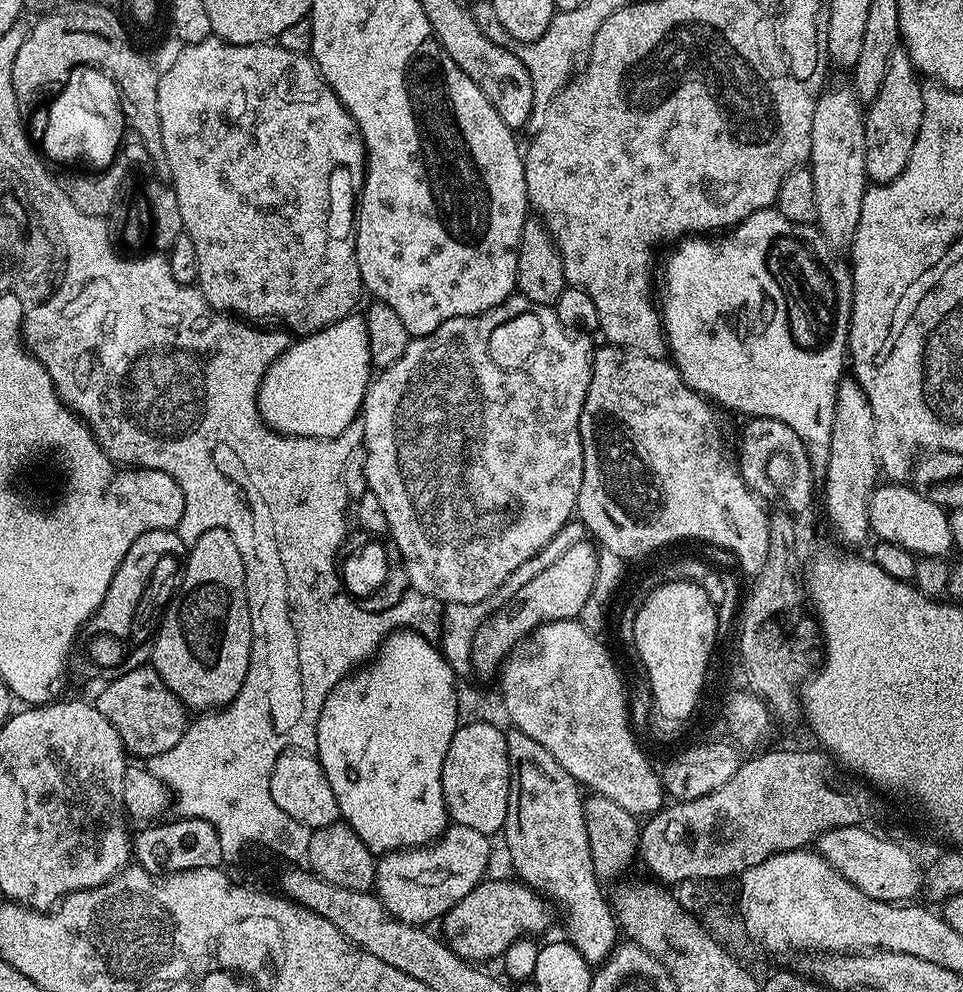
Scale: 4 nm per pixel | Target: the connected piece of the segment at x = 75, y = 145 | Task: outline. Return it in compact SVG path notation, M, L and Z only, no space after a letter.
M84 65L72 70L58 91L46 114L42 132L43 155L48 160L54 156L69 158L72 163L84 157L96 167L93 169L107 169L116 159L126 133L123 97L116 83L99 68Z

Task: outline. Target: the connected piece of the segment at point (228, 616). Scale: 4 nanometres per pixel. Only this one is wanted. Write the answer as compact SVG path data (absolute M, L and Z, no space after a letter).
M206 530L202 538L189 547L178 591L164 610L151 648L151 667L158 670L162 682L170 686L172 693L189 710L223 710L235 698L238 690L242 690L252 653L252 619L244 589L242 554L238 554L238 546L234 546L234 538L230 538L226 530Z

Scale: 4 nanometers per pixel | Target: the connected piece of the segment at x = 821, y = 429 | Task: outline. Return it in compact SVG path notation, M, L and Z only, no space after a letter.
M775 207L763 208L750 214L735 228L723 233L724 240L712 238L684 238L675 245L664 264L664 297L659 297L658 307L664 321L664 339L670 359L682 378L695 392L713 401L721 400L728 408L741 412L744 418L770 418L790 426L808 451L812 472L817 478L826 474L830 458L830 430L836 409L836 388L846 372L848 356L848 330L852 322L852 274L847 263L836 260L837 253L831 244L820 235L819 227L790 222Z

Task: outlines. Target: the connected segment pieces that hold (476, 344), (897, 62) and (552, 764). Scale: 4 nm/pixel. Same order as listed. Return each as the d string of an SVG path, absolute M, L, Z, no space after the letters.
M513 294L508 299L503 300L498 307L489 310L489 312L483 312L477 316L450 318L450 322L442 322L442 326L438 326L438 330L434 330L425 336L409 339L406 346L406 354L402 354L402 358L398 358L398 362L394 362L394 366L383 369L368 385L368 393L364 395L364 406L362 409L362 427L364 429L362 451L364 453L364 469L368 479L368 491L378 494L378 502L382 502L382 510L386 510L387 535L390 537L391 543L396 544L398 550L401 551L404 571L409 576L409 585L413 589L420 591L422 594L432 595L434 598L443 601L444 604L482 602L482 598L494 594L494 590L501 588L506 582L506 578L510 578L510 574L514 574L514 570L518 570L518 566L522 566L522 562L526 562L539 554L554 538L554 534L558 534L558 530L562 530L562 526L573 519L576 503L578 502L578 490L582 486L580 415L582 414L582 406L586 402L586 394L590 386L590 378L592 377L592 353L594 351L592 340L593 337L591 335L583 332L569 332L566 326L562 326L562 322L558 322L556 317L555 307L546 304L535 304L530 302L530 298Z
M897 50L890 58L890 66L886 66L882 90L867 105L864 118L866 174L873 185L894 182L894 178L906 170L906 162L910 162L910 154L922 126L923 109L924 88L921 77L910 62L908 53Z
M509 731L506 750L512 767L510 802L502 829L508 860L523 883L564 911L568 919L567 939L588 964L599 966L618 947L618 921L609 897L607 900L600 889L602 880L594 870L594 858L590 858L581 785L530 734Z

